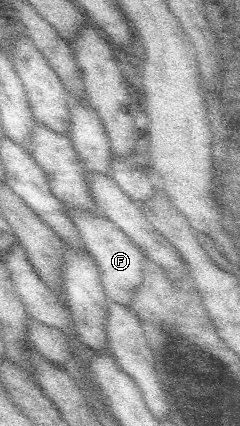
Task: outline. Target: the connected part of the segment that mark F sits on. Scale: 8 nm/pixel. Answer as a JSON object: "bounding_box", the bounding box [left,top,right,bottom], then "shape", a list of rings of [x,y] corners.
{"bounding_box":[70,211,142,307],"shape":[[[70,211],[72,221],[76,223],[86,247],[90,249],[90,253],[94,255],[94,259],[100,265],[100,275],[102,275],[102,285],[104,285],[104,293],[112,303],[120,303],[130,307],[132,305],[132,295],[138,289],[138,285],[142,283],[142,251],[126,237],[126,233],[122,229],[118,229],[110,219],[106,219],[106,215],[80,215],[78,211]]]}

